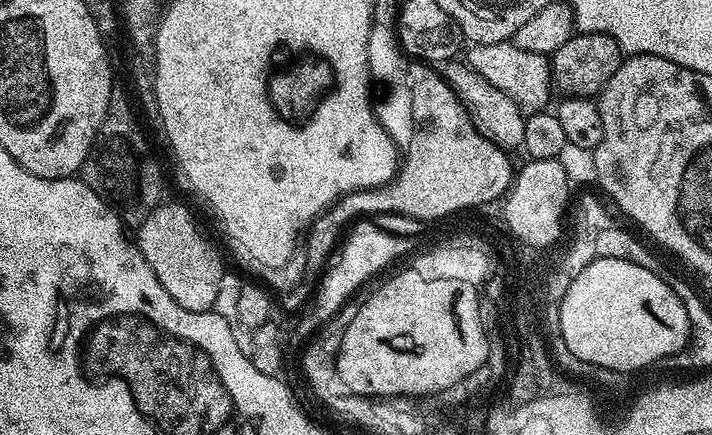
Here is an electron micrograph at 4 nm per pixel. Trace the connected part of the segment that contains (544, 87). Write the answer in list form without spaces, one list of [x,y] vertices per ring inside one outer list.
[[[512,40],[472,44],[469,49],[468,56],[466,52],[467,64],[478,74],[482,74],[482,78],[486,78],[490,86],[496,86],[498,90],[505,92],[525,117],[532,116],[535,112],[543,112],[549,107],[548,99],[554,96],[549,57],[534,54],[534,50],[522,50]]]

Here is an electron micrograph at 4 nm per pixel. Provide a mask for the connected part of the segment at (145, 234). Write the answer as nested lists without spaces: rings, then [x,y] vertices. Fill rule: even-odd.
[[[161,202],[145,220],[138,225],[134,243],[142,258],[154,270],[158,282],[182,306],[191,312],[207,312],[215,309],[218,290],[225,283],[224,264],[216,248],[200,233],[192,212],[184,204]]]

